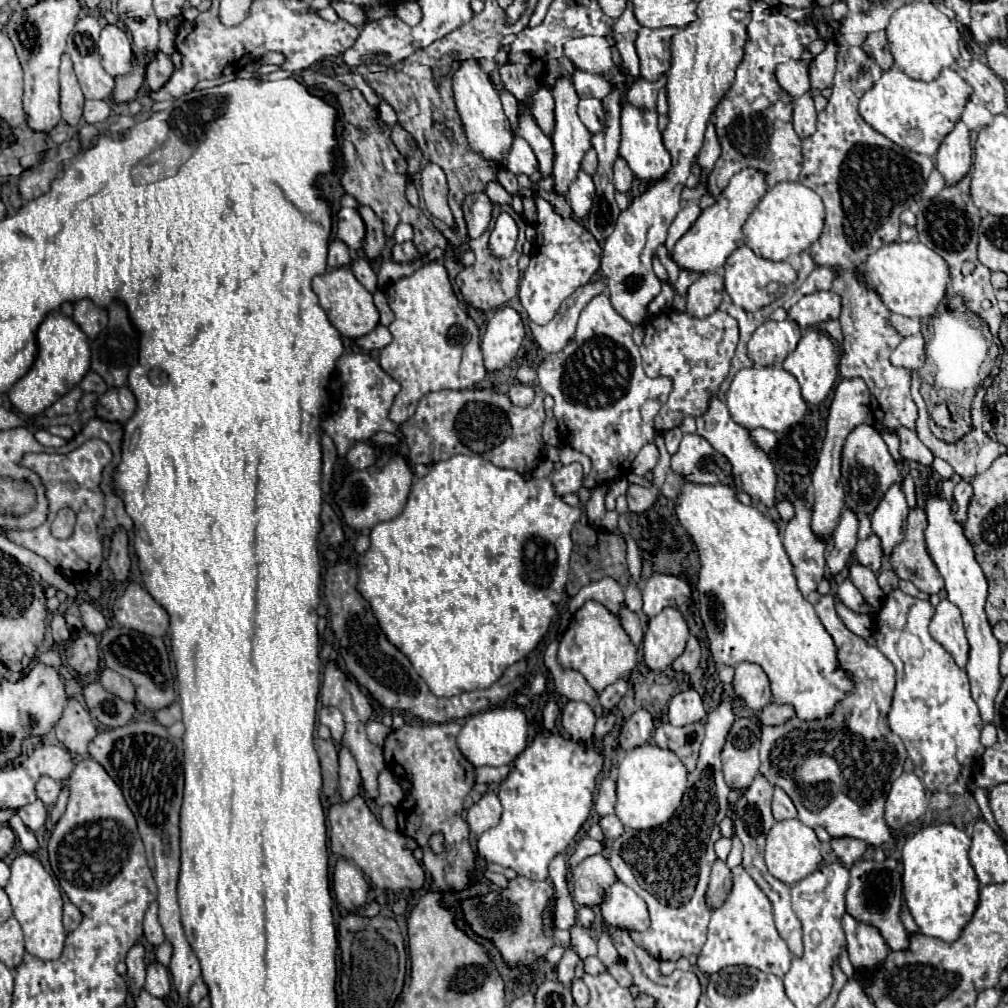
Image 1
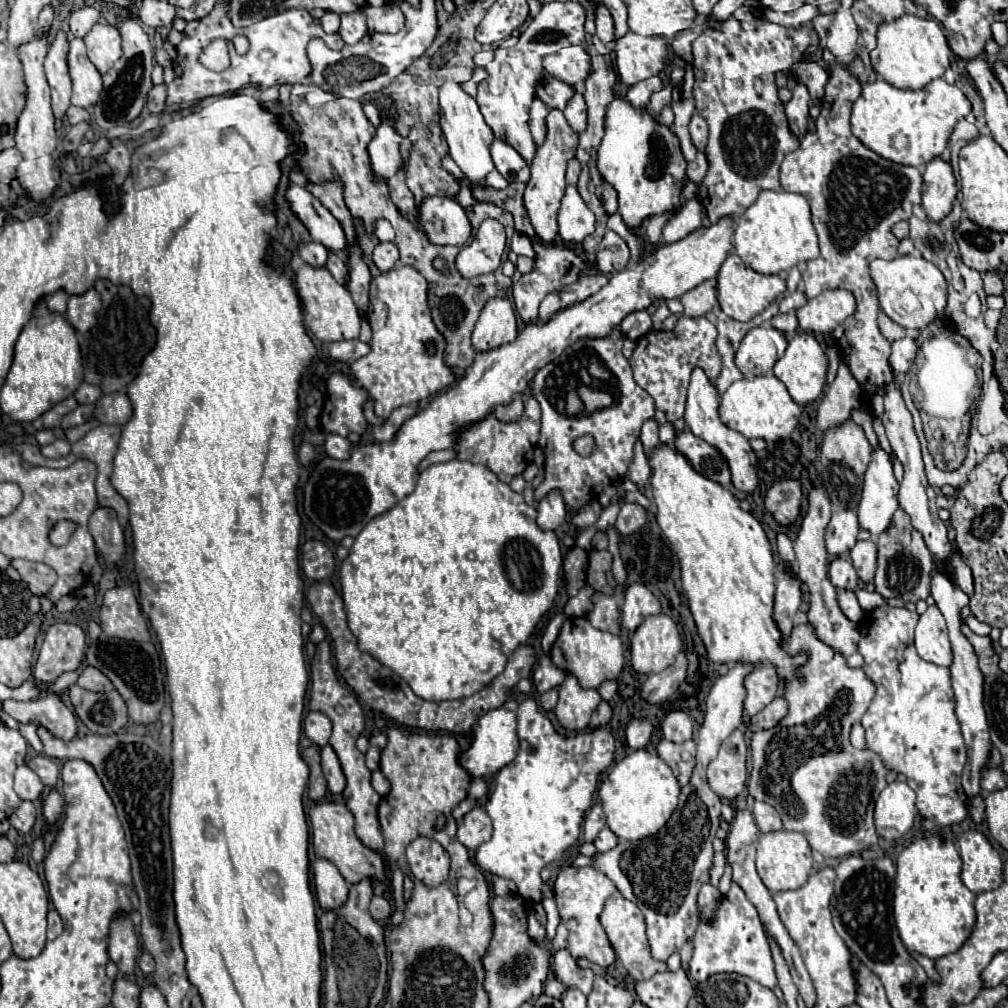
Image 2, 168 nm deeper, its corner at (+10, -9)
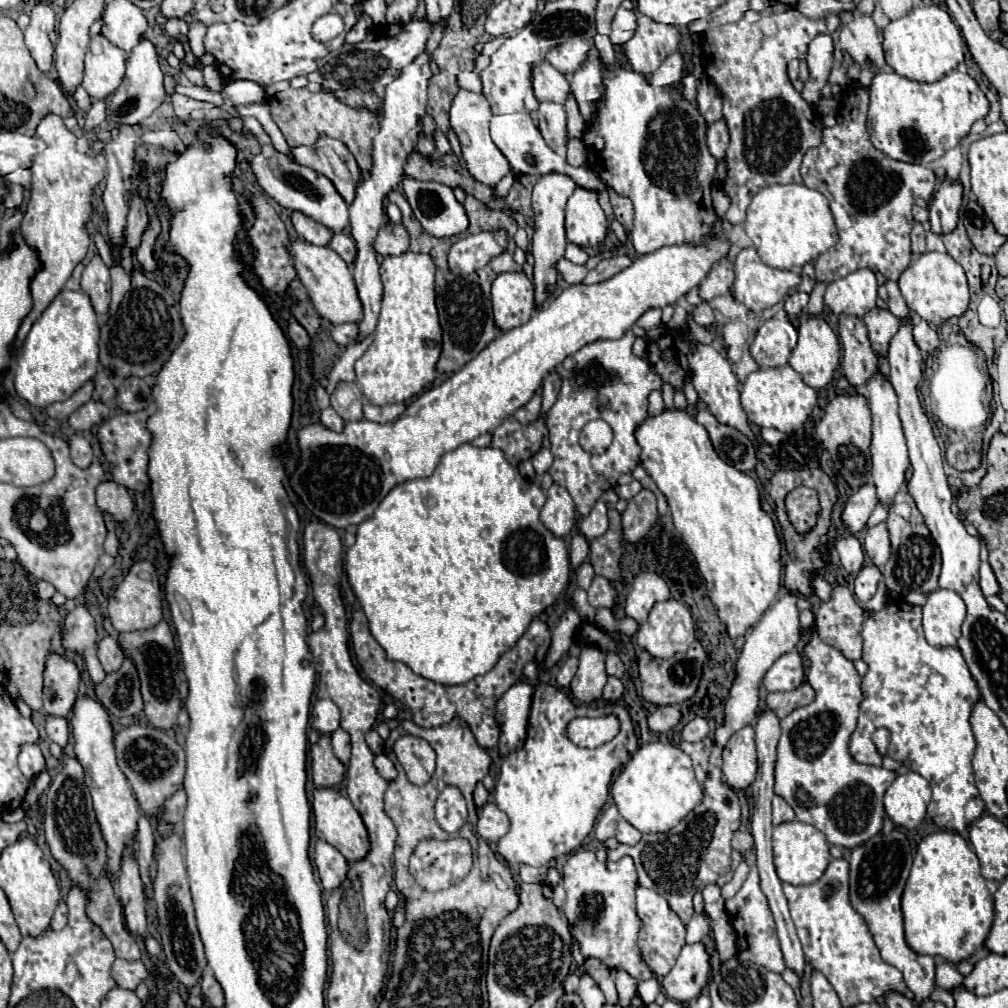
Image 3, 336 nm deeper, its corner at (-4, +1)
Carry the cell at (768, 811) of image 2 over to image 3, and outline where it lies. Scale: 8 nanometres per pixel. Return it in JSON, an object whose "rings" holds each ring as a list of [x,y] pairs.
{"rings":[[[774,795],[774,799],[772,799],[772,823],[780,825],[784,821],[794,821],[794,811],[780,795]]]}

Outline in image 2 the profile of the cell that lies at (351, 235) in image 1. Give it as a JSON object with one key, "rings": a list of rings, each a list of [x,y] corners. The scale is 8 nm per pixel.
{"rings":[[[290,183],[286,189],[290,211],[304,223],[310,237],[330,251],[344,251],[346,237],[334,215],[304,187]]]}

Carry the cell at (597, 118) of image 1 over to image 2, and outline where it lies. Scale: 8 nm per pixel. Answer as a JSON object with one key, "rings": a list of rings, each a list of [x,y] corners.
{"rings":[[[576,91],[572,95],[572,99],[568,101],[568,105],[564,109],[564,115],[576,133],[582,133],[586,129],[586,103],[584,103],[584,97],[580,91]]]}

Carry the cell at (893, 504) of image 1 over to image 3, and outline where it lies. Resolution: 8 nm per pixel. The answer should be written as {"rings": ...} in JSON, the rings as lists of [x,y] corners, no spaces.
{"rings":[[[876,373],[868,381],[866,393],[868,393],[870,409],[872,409],[872,423],[874,423],[872,425],[872,447],[870,447],[870,453],[872,453],[872,483],[876,487],[878,501],[882,505],[892,505],[892,499],[896,497],[896,491],[900,491],[900,487],[906,483],[906,469],[910,467],[906,439],[904,439],[900,417],[898,417],[898,401],[896,401],[896,393],[894,393],[892,385],[888,381],[884,381],[880,373]]]}

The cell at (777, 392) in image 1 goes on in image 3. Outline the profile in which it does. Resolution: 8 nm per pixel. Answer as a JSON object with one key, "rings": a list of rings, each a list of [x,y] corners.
{"rings":[[[789,363],[778,367],[759,366],[758,371],[746,377],[740,391],[742,409],[752,423],[758,427],[774,427],[784,433],[796,431],[806,423],[816,405],[816,399],[816,391],[800,379]]]}

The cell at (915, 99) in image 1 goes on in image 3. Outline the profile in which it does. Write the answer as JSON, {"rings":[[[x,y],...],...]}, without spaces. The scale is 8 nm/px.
{"rings":[[[880,71],[868,89],[868,133],[876,149],[892,159],[930,165],[956,147],[972,123],[988,113],[988,99],[978,83],[960,71],[950,71],[936,83],[918,83],[894,71]]]}

